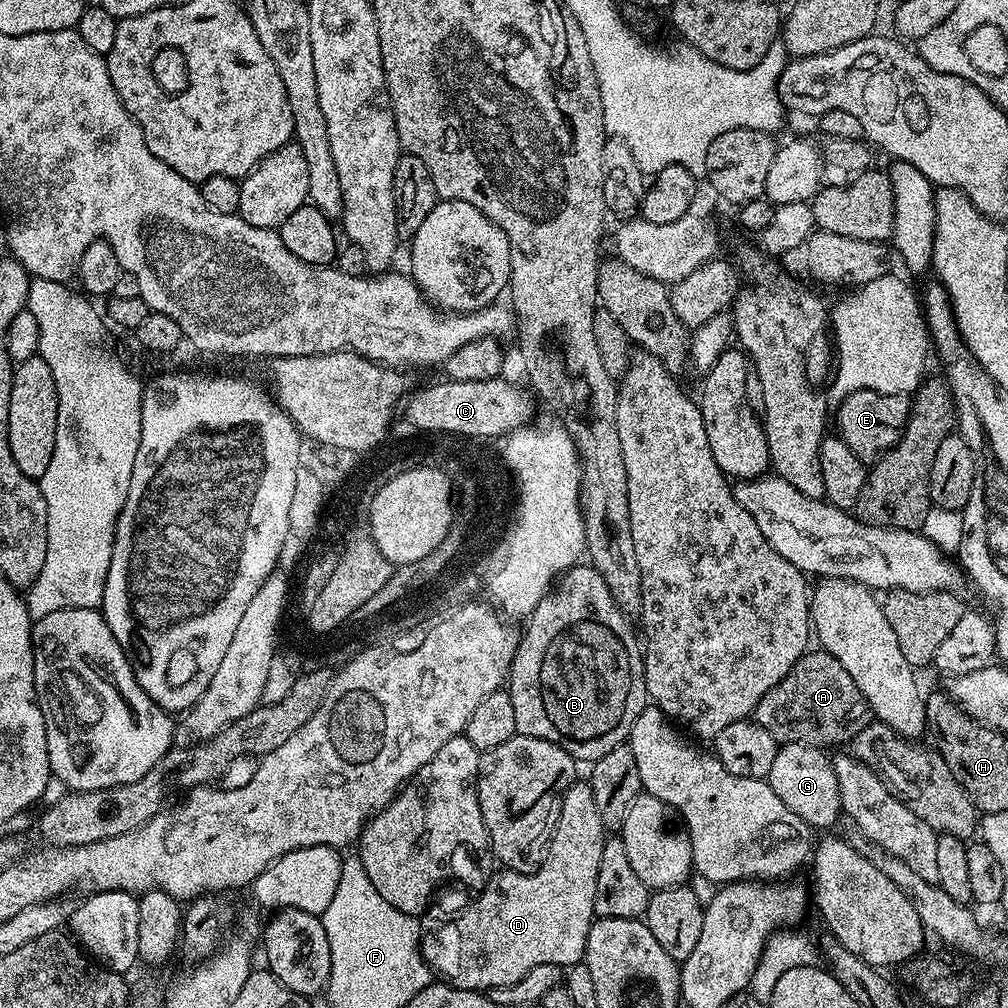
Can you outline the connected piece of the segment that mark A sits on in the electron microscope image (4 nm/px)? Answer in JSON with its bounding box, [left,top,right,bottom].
[754,650,869,750]

